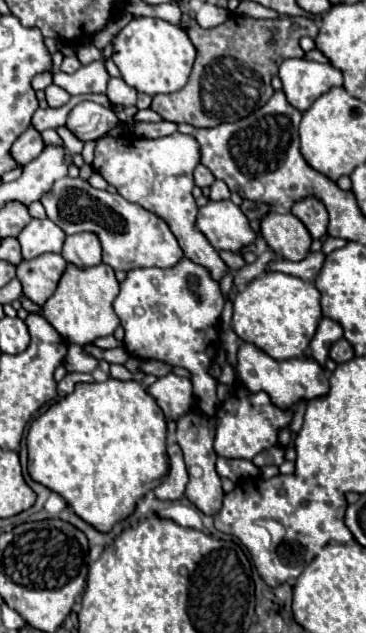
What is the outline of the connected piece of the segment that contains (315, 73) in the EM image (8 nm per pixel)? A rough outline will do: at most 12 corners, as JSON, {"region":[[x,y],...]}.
{"region":[[297,58],[281,64],[289,104],[305,112],[343,84],[335,66]]}

